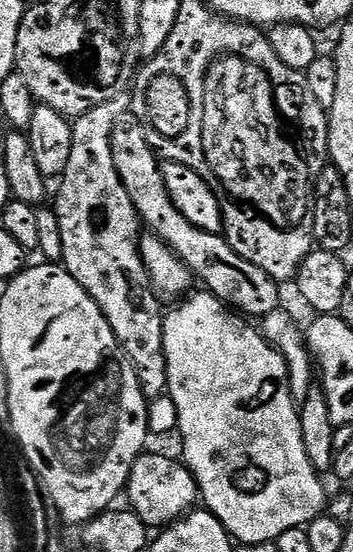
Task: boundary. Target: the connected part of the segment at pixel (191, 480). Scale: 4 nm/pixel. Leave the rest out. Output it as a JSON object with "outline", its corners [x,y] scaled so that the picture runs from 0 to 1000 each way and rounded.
{"outline":[[[425,819],[388,830],[371,864],[360,870],[354,899],[357,904],[371,904],[368,926],[388,929],[399,946],[416,949],[419,958],[450,960],[493,949],[555,918],[567,904],[564,875],[552,871],[552,862],[527,839]]]}

